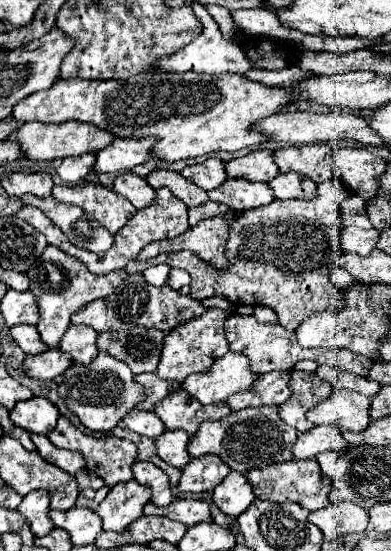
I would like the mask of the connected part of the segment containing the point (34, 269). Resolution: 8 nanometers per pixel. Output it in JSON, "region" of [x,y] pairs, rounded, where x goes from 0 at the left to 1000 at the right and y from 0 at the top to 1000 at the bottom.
{"region":[[[120,445],[110,463],[74,485],[69,499],[79,506],[74,528],[90,535],[95,557],[100,557],[95,601],[105,608],[110,623],[120,623],[120,630],[136,633],[136,630],[146,630],[156,608],[182,590],[182,572],[192,564],[202,564],[202,557],[217,557],[223,550],[233,550],[253,539],[284,535],[299,525],[299,517],[325,503],[325,488],[279,492],[274,499],[243,499],[202,470],[161,459],[156,452],[136,448],[136,445]]]}

